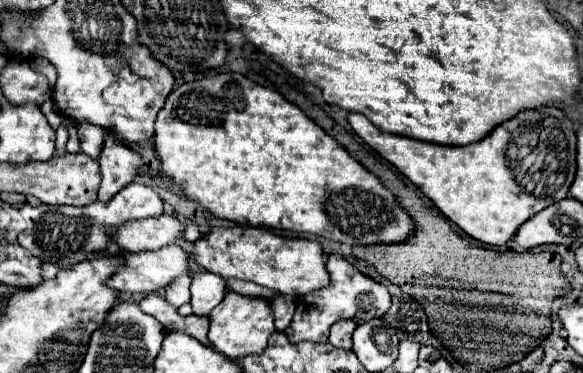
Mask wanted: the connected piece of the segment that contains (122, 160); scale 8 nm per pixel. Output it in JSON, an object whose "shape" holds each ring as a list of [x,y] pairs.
{"shape":[[[107,132],[103,152],[99,156],[99,166],[101,166],[99,200],[107,202],[121,188],[131,184],[139,174],[141,164],[143,164],[143,158],[139,152],[125,146],[123,142],[119,142],[117,136],[111,136],[111,132]]]}

